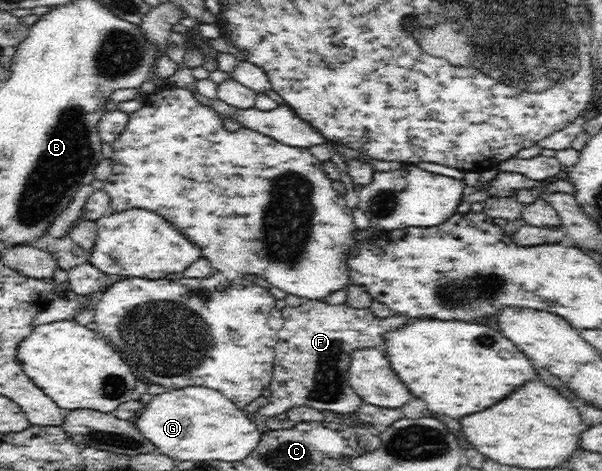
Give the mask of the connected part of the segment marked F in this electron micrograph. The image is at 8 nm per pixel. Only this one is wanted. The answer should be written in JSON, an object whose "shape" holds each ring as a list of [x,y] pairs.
{"shape":[[[308,300],[297,307],[286,305],[281,309],[281,315],[284,323],[278,332],[275,345],[272,379],[265,394],[266,404],[255,412],[258,419],[263,420],[286,413],[291,407],[298,406],[310,406],[321,412],[330,410],[339,415],[354,413],[361,406],[362,399],[352,389],[349,382],[352,352],[369,347],[384,350],[384,333],[388,333],[392,329],[400,329],[407,323],[407,318],[402,315],[380,319],[373,315],[369,307],[356,309],[347,302],[334,305],[324,302],[324,300]]]}

